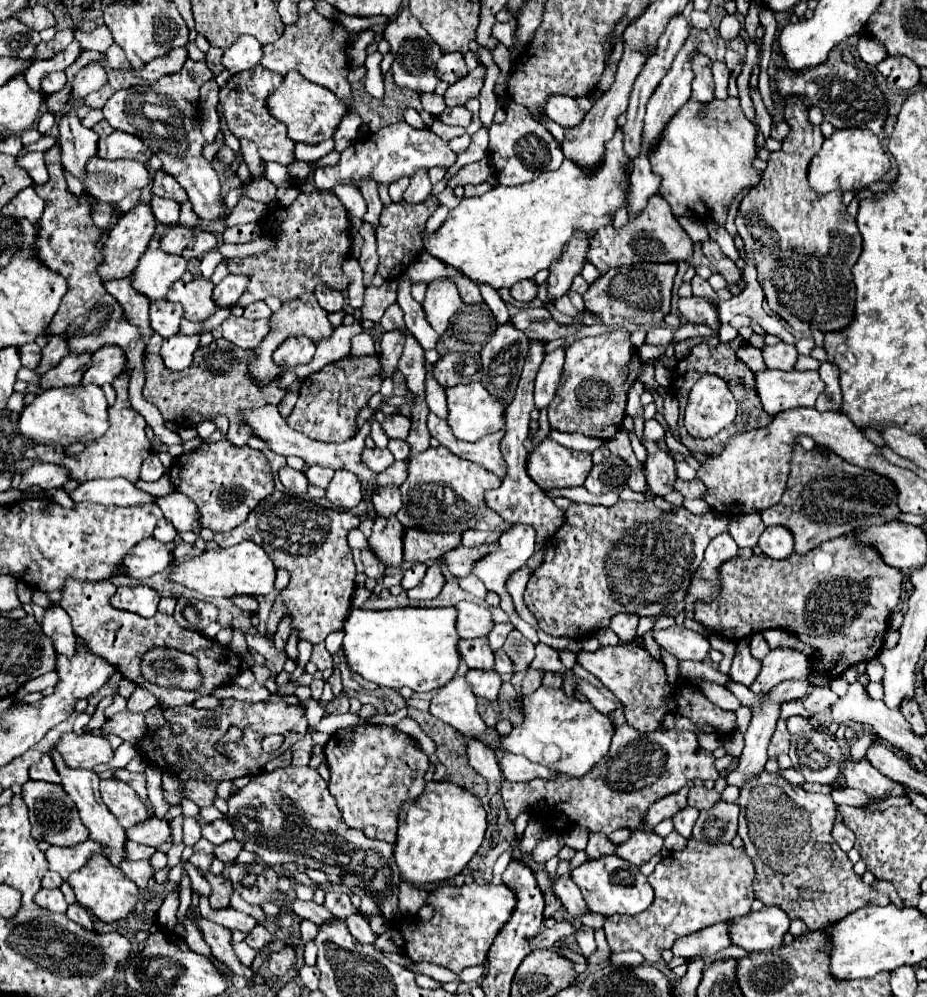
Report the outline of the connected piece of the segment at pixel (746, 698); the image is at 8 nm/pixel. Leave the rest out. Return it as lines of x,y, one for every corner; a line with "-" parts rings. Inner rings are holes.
728,679
726,687
740,699
740,703
742,703
744,707
750,707
750,709
752,709
752,721
750,721
750,725
748,725
748,731
744,733
746,745
744,745
742,755
738,757
738,767
726,777
726,781
728,781
730,785
736,785
738,789
742,789
750,779
758,777
758,775
764,771
764,765
766,765
766,761
768,761
766,749
768,749
770,737
772,737
772,733
774,733
774,729
776,729
776,721
778,721
778,715
780,715
780,705
782,705
784,701
792,701
792,699
804,697
806,691
808,691
808,685
810,685
810,683
808,683
806,679
804,679
804,681
784,681
784,683
776,685
768,695
754,695
748,687
744,687
744,685
734,683
734,681

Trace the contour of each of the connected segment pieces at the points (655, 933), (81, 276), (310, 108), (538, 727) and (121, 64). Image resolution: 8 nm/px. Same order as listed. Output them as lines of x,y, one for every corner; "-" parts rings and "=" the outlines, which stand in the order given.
690,839
686,849
672,851
664,861
660,861
656,865
654,873
648,877
648,881
654,889
654,901
644,913
606,917
604,931
606,931
606,939
608,939
612,953
638,951
644,955
644,959
648,963
658,963
658,961
662,961
662,951
672,949
676,939
686,937
694,931
700,931
706,925
748,915
750,905
754,901
752,877
754,877
754,865
744,851
736,851
732,845
708,845
708,843
=
58,143
54,147
50,147
48,151
44,151
44,161
46,161
46,169
50,173
50,179
44,185
34,185
36,193
46,203
44,215
40,219
40,237
36,241
36,245
38,245
36,251
40,253
40,259
44,261
44,265
48,265
56,273
64,275
68,281
68,293
64,295
64,301
62,301
60,309
56,311
52,325
48,325
48,333
58,335
78,315
88,313
96,305
96,301
100,301
100,297
106,293
102,279
98,275
98,267
100,267
102,257
100,257
100,251
96,249
96,241
98,241
102,229
94,227
94,223
92,223
92,205
68,191
64,169
60,165
=
290,71
284,77
280,89
276,89
272,97
268,97
268,109
272,109
272,115
278,117
278,121
286,123
288,137
292,137
292,141
296,143
320,143
330,139
344,117
344,101
340,101
332,91
324,89
322,85
312,85
312,81
306,81
296,71
=
540,687
530,697
522,697
524,723
514,727
508,737
500,739
500,747
508,753
524,755
530,761
546,765
570,777
588,775
594,765
608,755
614,727
590,701
570,699
562,689
=
112,43
110,49
106,51
106,63
108,63
108,67
112,67
112,69
122,69
122,71
128,71
128,69
130,69
124,49
120,49
116,43

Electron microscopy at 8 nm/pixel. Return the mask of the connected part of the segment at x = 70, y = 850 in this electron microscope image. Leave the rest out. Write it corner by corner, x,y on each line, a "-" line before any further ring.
90,839
74,847
50,847
46,851
46,859
52,871
60,873
62,879
68,879
70,873
84,867
90,859

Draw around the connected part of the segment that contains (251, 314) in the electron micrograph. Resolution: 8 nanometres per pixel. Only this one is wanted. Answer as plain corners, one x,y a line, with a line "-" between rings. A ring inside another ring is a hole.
256,301
256,303
248,305
248,307
244,307
244,317
246,319
266,319
270,315
272,315
272,311
264,301

